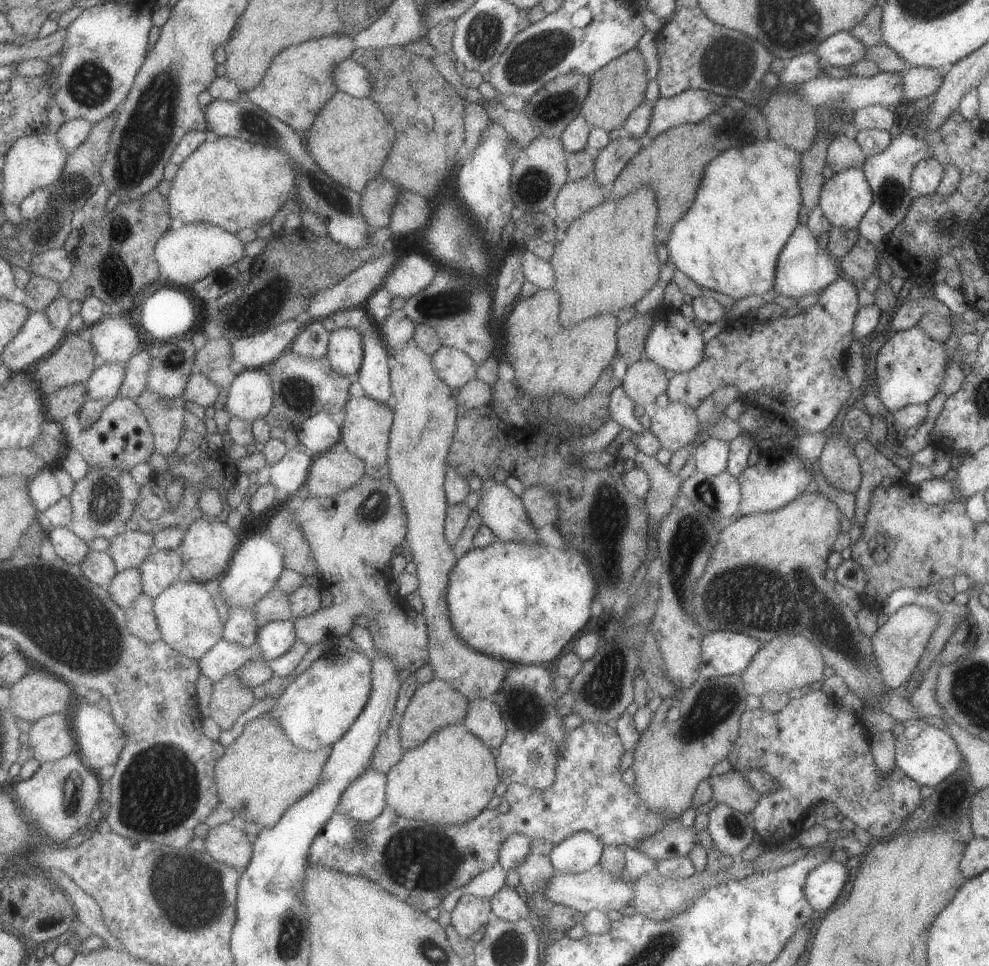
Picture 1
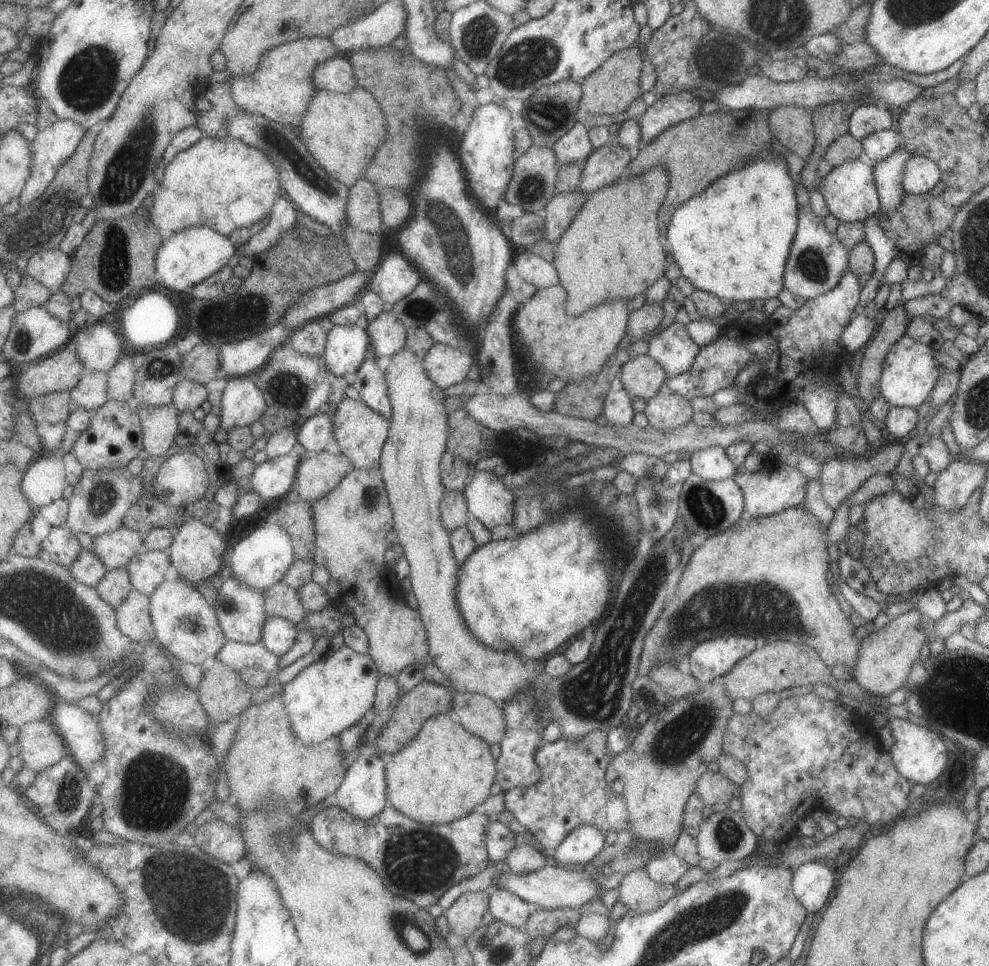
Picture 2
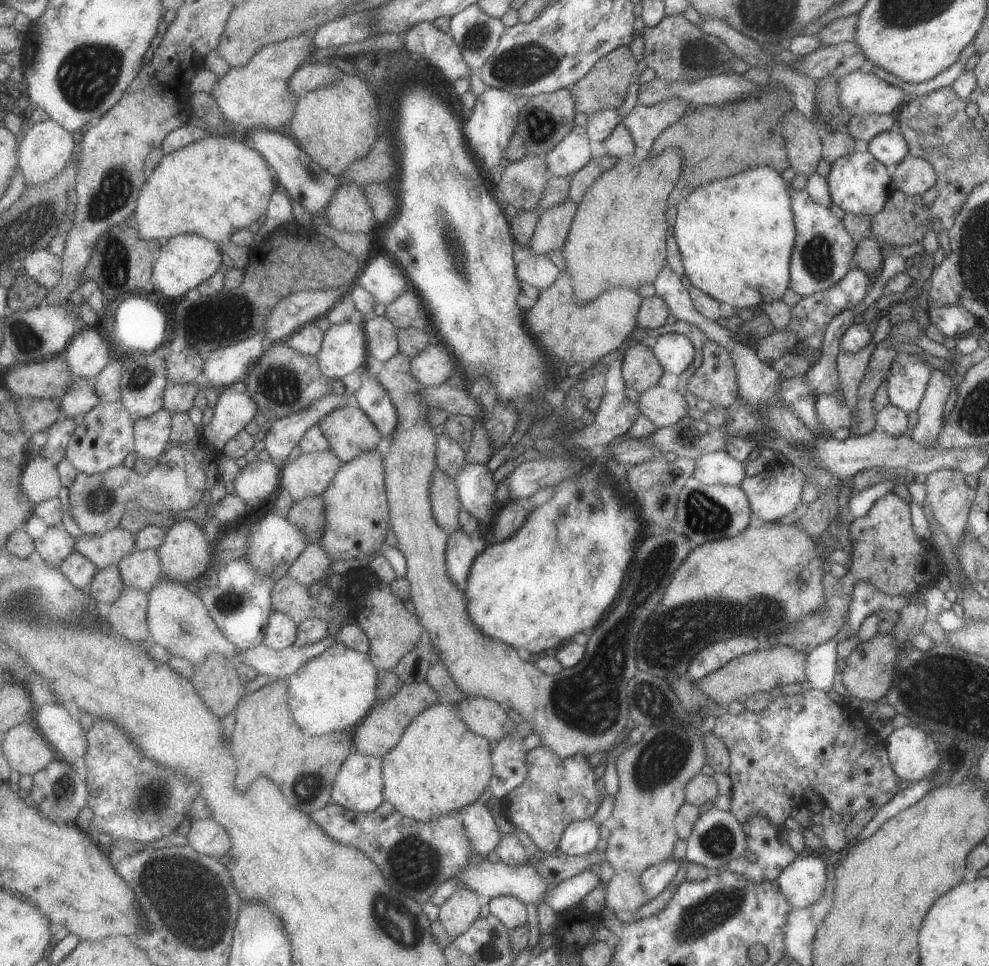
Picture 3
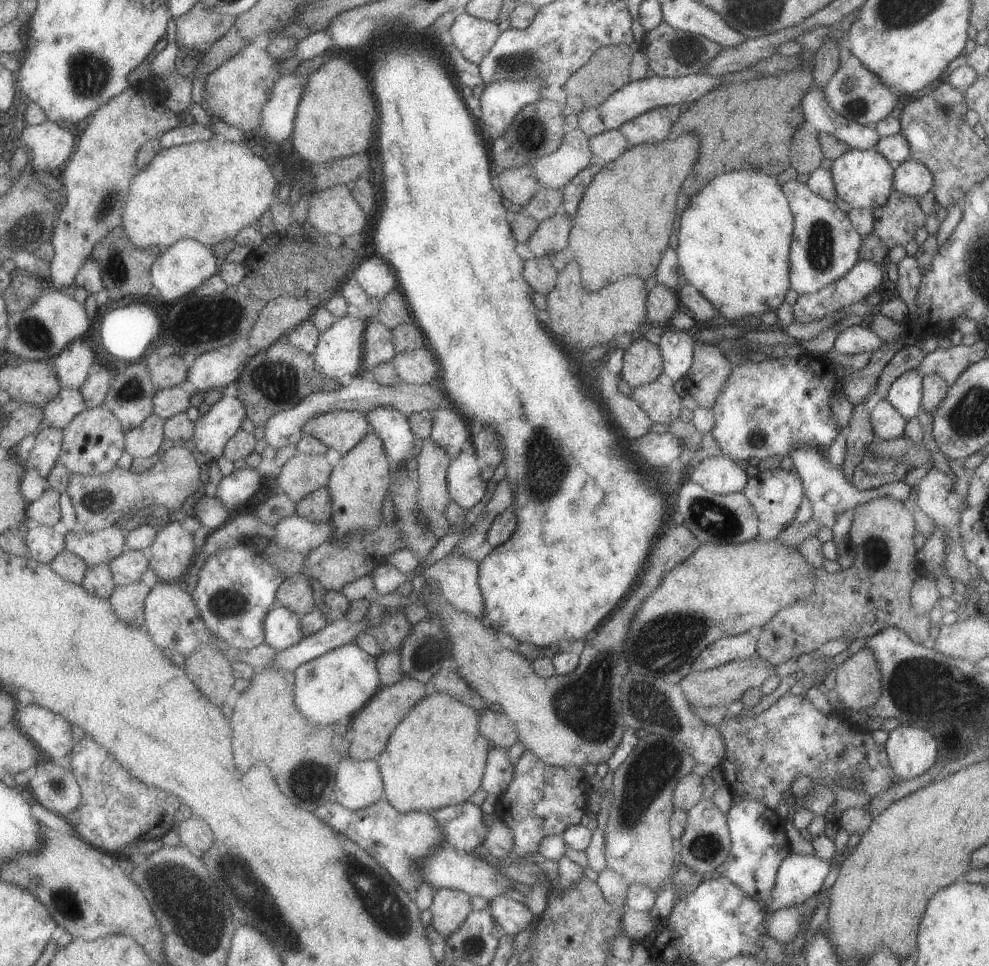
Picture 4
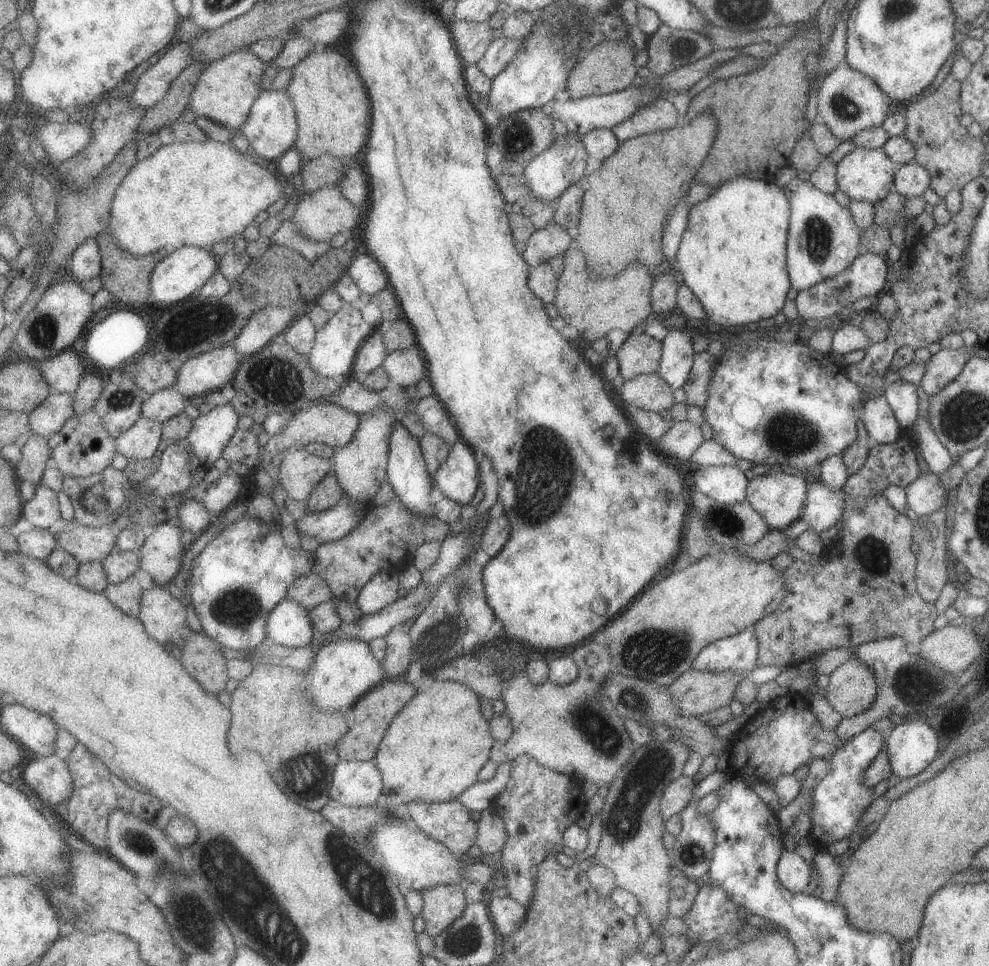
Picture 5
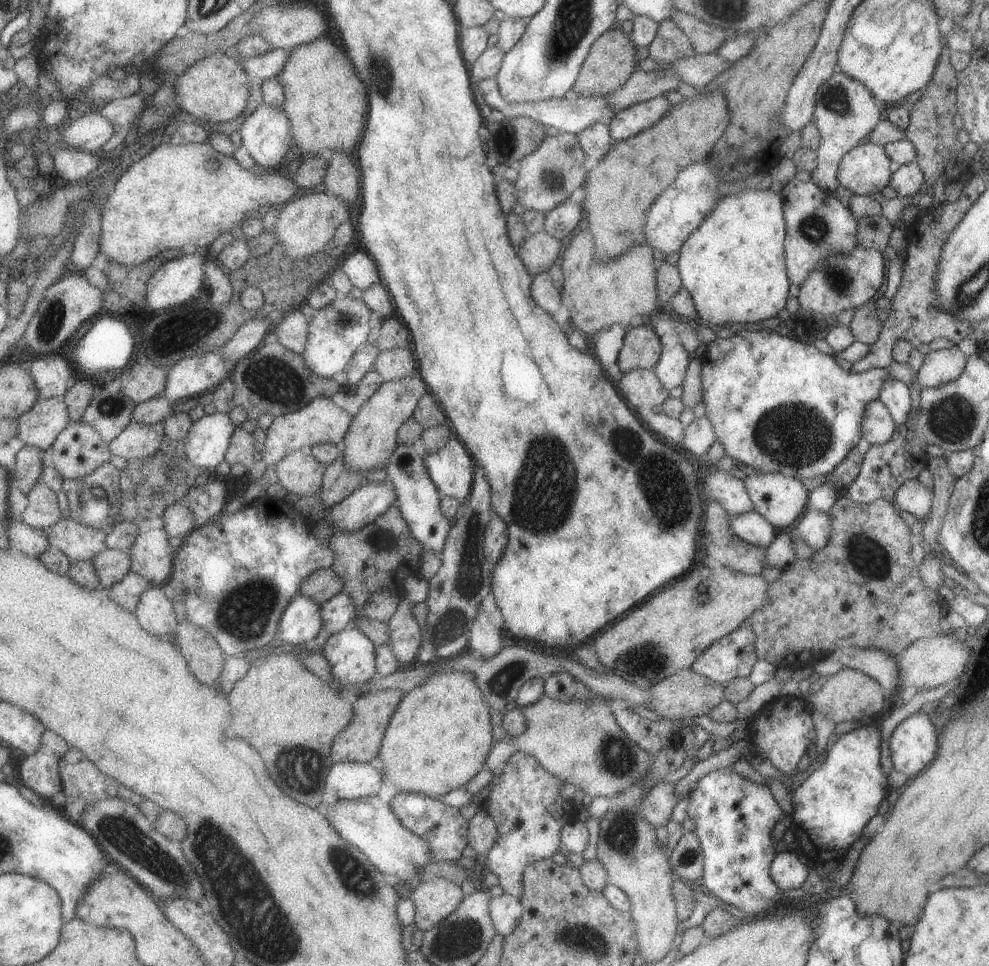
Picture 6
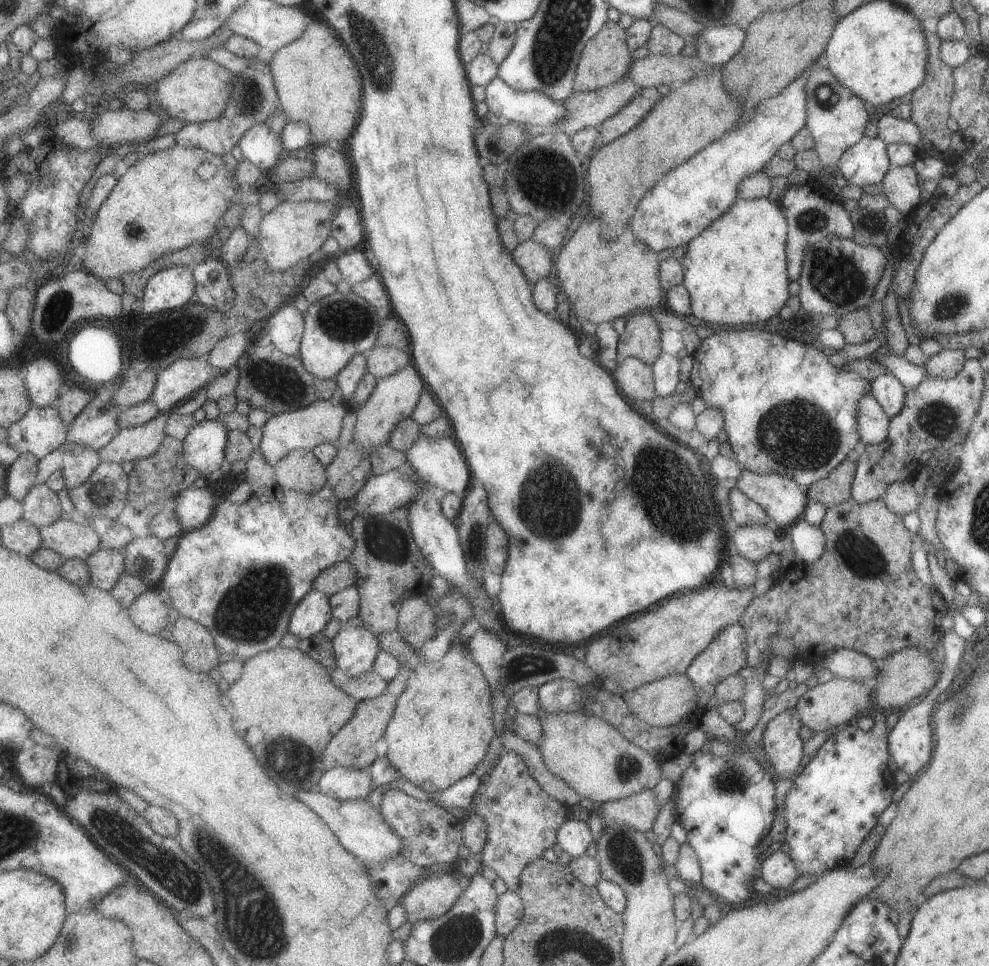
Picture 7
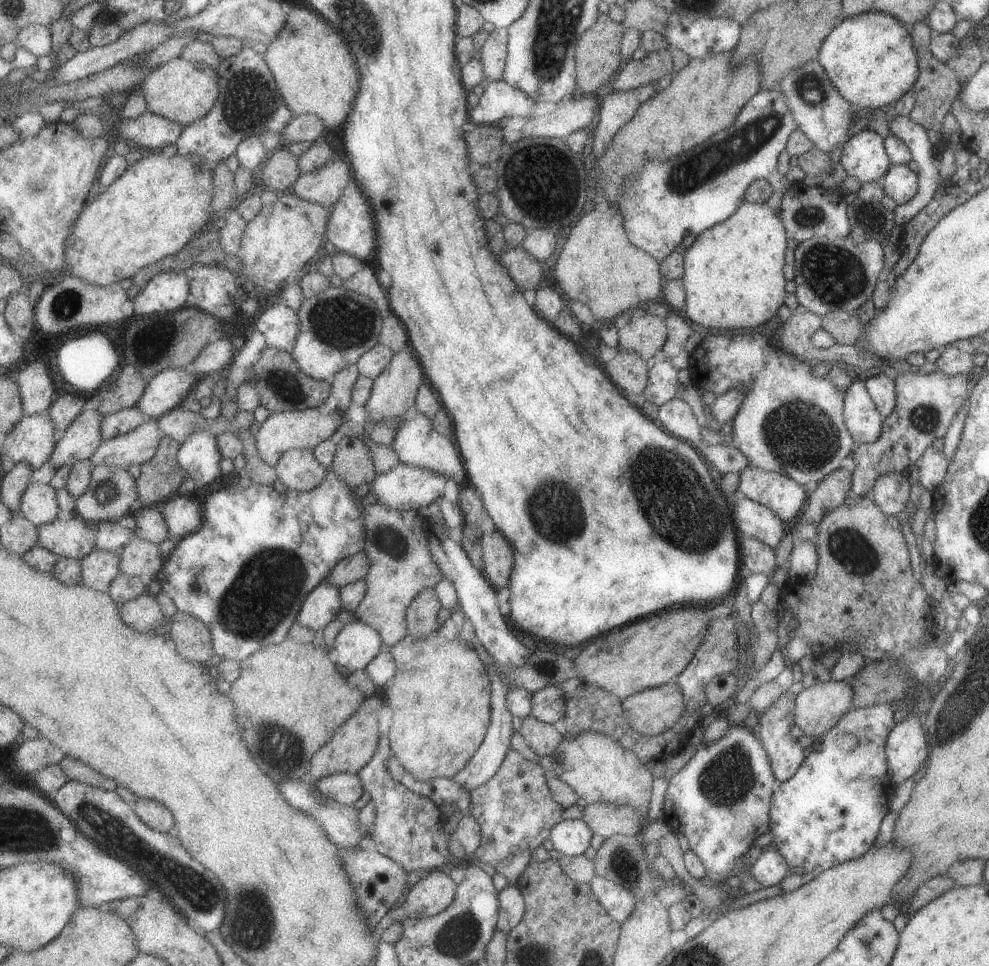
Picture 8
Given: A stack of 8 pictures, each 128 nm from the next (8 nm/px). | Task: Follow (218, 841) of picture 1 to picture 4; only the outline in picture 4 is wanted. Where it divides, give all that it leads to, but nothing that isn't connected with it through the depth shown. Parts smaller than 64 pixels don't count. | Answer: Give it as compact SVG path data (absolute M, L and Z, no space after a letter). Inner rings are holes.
M201 818L185 819L178 826L181 844L190 848L197 856L201 857L213 848L215 834L205 820Z

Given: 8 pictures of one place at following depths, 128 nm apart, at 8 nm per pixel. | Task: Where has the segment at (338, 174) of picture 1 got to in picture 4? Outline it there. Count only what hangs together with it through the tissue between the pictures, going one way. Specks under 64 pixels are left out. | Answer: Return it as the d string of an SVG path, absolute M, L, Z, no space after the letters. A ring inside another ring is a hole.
M333 58L331 62L327 60L319 70L307 76L307 80L306 94L297 111L295 130L288 149L300 160L311 165L328 165L337 159L367 152L379 120L379 110L369 80L345 58Z

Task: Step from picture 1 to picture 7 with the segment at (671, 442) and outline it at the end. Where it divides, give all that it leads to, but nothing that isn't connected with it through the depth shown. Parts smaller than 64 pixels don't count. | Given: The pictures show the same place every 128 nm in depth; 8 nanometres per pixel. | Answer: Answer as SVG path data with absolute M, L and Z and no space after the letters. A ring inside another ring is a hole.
M627 357L618 362L614 377L623 394L633 402L652 401L656 397L650 365Z

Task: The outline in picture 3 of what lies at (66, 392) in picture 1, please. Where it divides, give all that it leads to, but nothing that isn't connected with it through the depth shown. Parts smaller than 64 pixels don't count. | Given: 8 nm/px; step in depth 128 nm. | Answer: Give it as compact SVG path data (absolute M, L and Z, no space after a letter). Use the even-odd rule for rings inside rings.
M26 399L19 407L24 418L22 436L33 436L35 432L47 431L58 420L67 414L62 409L62 402L58 399Z

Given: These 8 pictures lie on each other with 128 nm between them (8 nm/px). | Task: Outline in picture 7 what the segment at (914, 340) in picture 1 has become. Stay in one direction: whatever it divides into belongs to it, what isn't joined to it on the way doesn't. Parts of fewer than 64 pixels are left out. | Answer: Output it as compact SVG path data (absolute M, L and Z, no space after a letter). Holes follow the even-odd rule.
M891 373L878 375L870 382L870 394L885 414L893 418L902 408L907 389Z

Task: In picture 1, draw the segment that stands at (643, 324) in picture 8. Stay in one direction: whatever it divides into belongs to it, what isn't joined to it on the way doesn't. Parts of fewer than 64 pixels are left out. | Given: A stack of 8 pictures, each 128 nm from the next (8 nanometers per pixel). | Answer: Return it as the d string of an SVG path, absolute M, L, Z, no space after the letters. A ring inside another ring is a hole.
M638 357L627 366L621 385L634 404L650 410L659 394L667 394L668 380L663 368Z

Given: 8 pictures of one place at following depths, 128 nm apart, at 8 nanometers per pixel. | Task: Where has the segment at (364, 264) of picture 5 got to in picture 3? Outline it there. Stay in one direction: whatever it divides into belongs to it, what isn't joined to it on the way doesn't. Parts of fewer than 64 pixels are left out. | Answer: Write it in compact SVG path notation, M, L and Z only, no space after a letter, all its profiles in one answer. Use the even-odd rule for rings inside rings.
M386 253L373 256L363 274L357 278L357 284L369 290L385 306L395 302L413 286L403 268Z

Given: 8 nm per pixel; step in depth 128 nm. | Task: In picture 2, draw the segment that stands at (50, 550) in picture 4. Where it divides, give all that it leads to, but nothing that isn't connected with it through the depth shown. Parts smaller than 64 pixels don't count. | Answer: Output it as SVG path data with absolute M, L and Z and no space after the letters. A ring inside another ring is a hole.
M52 527L42 548L55 562L71 568L85 546L70 528Z

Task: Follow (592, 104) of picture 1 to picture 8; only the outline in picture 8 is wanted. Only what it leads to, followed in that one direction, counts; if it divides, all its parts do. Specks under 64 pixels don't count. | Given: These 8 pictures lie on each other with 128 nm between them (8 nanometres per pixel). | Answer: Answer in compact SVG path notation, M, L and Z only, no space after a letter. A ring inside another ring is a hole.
M599 14L591 28L588 28L584 35L580 37L578 44L577 65L578 65L578 87L577 90L583 92L603 91L611 74L619 68L619 42L623 36L623 27L617 22L613 22L609 15Z

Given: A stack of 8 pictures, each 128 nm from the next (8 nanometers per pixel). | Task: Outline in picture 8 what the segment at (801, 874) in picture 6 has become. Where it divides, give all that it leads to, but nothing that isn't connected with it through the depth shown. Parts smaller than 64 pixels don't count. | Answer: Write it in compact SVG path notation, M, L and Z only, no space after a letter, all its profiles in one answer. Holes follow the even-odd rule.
M763 850L758 856L750 874L764 887L779 885L788 875L790 868L786 860L777 851Z

